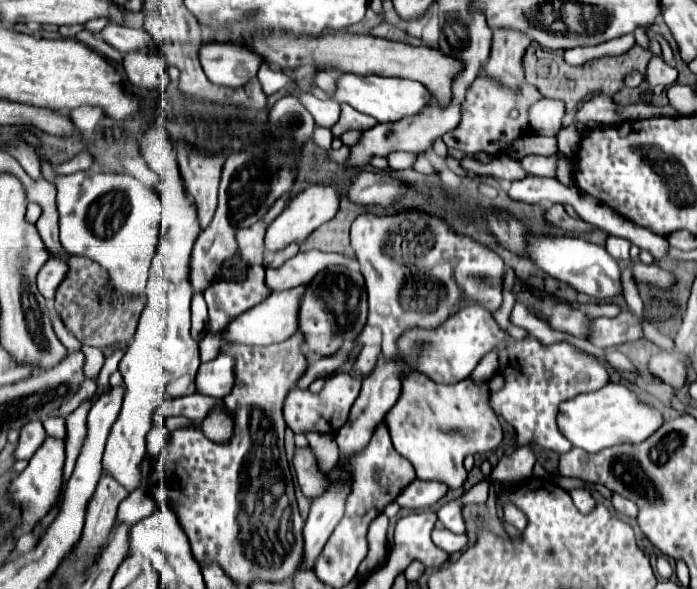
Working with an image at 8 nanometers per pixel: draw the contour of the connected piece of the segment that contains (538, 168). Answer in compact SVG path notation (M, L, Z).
M531 155L531 157L523 157L519 163L521 167L529 173L529 175L547 175L547 177L555 177L555 161L557 157L539 157L539 155Z

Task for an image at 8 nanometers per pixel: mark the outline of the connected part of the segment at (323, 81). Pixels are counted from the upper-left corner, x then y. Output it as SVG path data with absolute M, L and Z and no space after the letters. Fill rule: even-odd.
M317 73L315 75L315 85L317 87L321 87L323 91L327 91L327 93L331 93L331 89L335 89L335 73Z

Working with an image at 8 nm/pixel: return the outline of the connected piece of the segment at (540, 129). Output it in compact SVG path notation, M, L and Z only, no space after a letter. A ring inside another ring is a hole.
M539 99L527 111L531 131L549 137L555 137L559 133L563 115L565 115L565 105L555 99Z

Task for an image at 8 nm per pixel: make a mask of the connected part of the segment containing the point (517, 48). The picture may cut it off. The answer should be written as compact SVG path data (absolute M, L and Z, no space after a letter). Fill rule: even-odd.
M497 29L493 33L493 47L485 65L485 75L509 89L519 89L525 81L523 55L531 39L521 31Z

